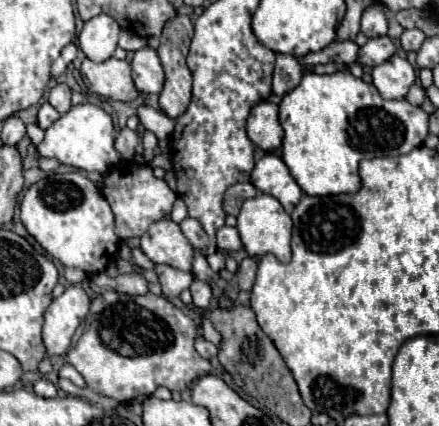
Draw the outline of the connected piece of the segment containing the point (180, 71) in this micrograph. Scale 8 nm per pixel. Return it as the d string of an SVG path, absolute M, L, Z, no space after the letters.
M168 30L160 36L158 56L166 72L166 82L160 92L160 108L170 116L178 118L186 112L192 98L192 74L186 66L186 56L178 46L178 30Z

